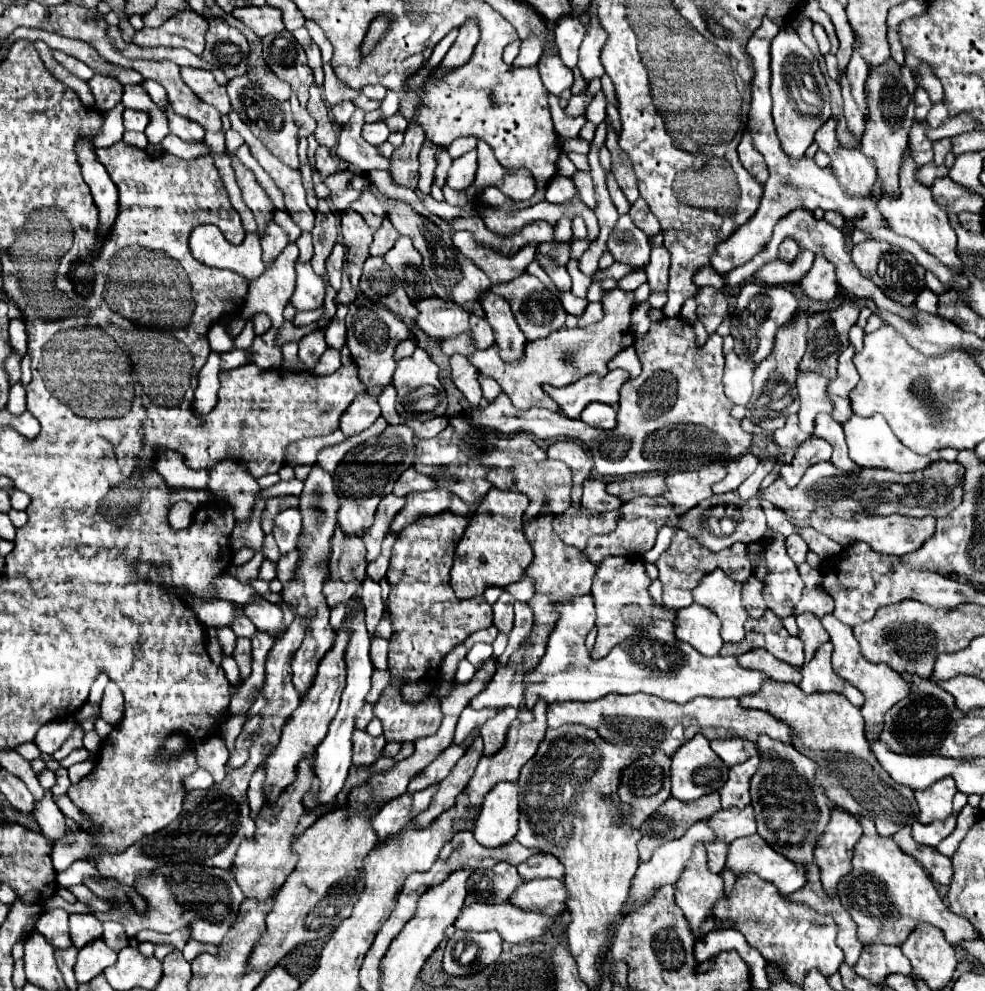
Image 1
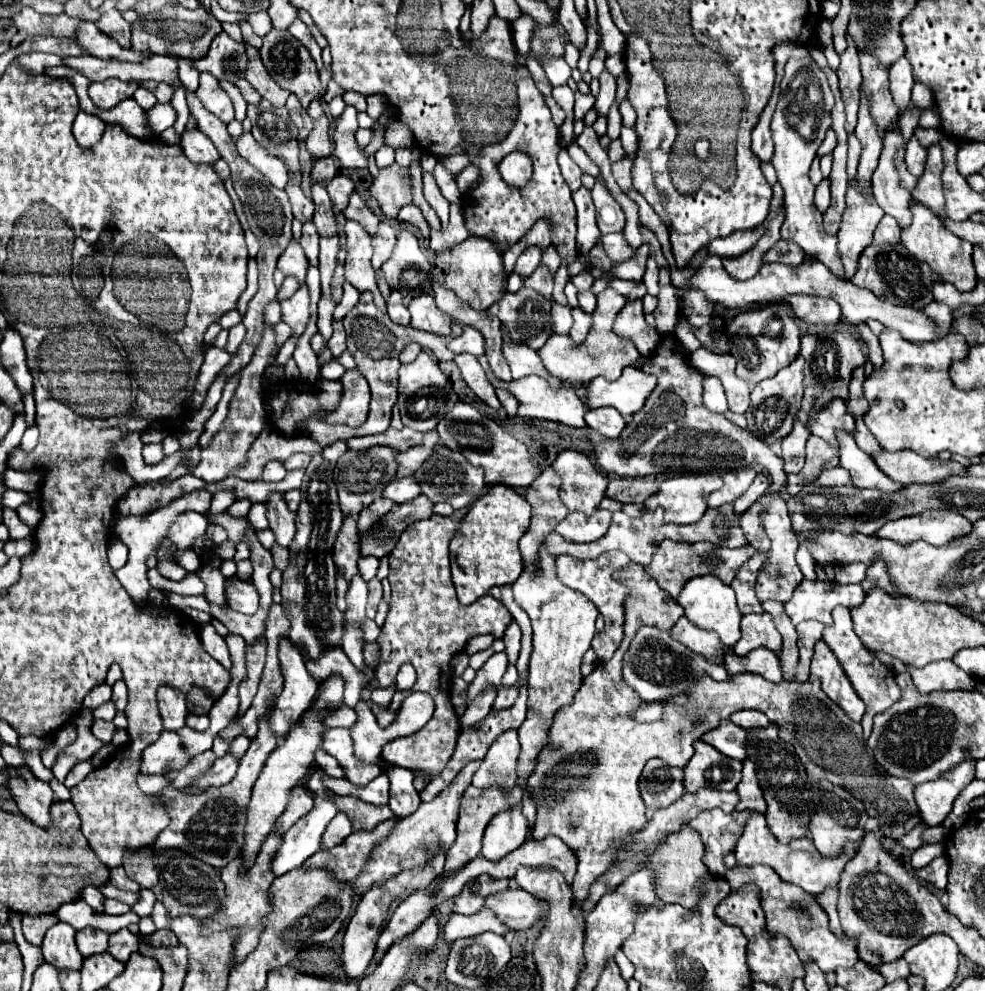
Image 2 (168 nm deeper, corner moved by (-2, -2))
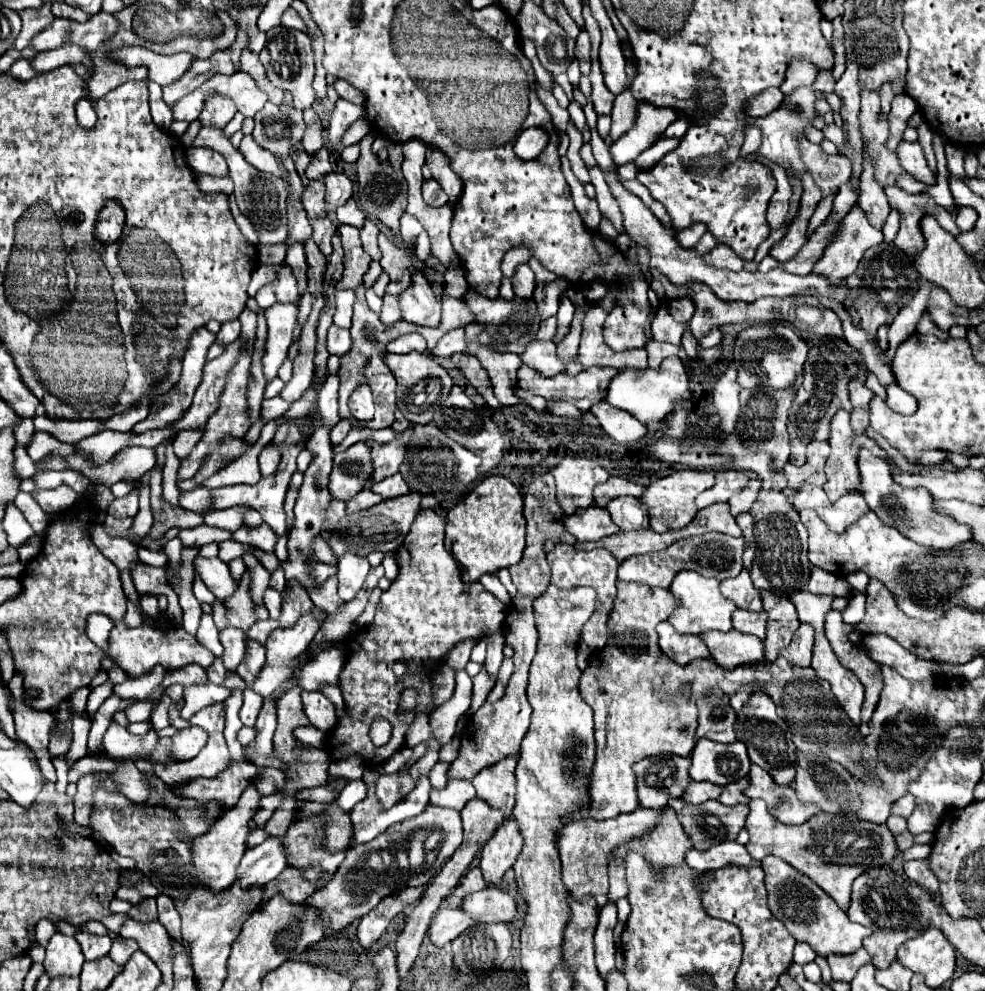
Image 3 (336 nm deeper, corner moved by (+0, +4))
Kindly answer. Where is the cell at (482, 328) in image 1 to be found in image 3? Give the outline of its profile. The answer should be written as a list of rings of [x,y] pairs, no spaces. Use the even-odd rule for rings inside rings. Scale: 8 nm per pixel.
[[[453,329],[441,337],[441,341],[435,345],[431,355],[437,357],[451,357],[453,353],[463,353],[467,349],[465,343],[465,329]]]

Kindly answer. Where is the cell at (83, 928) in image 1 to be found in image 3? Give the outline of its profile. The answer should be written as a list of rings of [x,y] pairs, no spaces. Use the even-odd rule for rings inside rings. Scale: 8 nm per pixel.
[[[79,931],[75,935],[75,939],[81,945],[81,951],[83,951],[87,961],[99,959],[99,957],[107,955],[109,949],[111,949],[111,939],[107,935],[99,937],[99,935],[93,935],[93,933],[87,933],[87,931]]]

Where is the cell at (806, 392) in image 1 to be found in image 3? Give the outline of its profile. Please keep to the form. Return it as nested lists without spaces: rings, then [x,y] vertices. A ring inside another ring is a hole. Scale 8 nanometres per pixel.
[[[839,409],[833,417],[833,423],[831,423],[831,439],[829,439],[829,445],[831,445],[831,453],[827,457],[827,465],[825,465],[825,473],[827,473],[827,483],[825,483],[825,493],[829,495],[829,501],[837,501],[839,497],[847,495],[847,493],[863,493],[859,489],[859,467],[857,467],[857,457],[859,457],[859,449],[869,449],[873,455],[886,460],[890,466],[892,472],[900,472],[898,468],[887,456],[879,446],[869,439],[867,435],[855,435],[851,425],[849,425],[849,413]]]

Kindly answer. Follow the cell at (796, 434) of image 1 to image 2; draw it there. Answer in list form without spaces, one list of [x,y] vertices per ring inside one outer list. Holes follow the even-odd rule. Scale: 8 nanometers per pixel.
[[[797,419],[793,431],[781,441],[781,457],[785,461],[785,473],[799,473],[805,463],[805,443],[807,443],[807,429]]]

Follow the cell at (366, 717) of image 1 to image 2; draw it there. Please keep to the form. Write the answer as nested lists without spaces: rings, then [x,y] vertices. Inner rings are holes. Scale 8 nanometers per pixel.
[[[341,705],[333,715],[325,717],[327,727],[353,727],[357,723],[357,711],[353,707]]]

